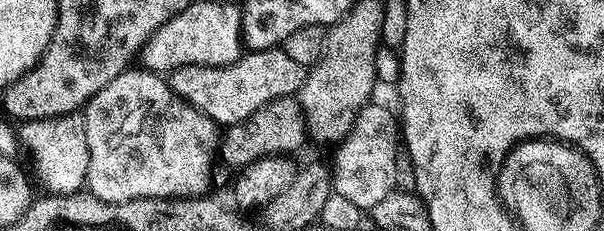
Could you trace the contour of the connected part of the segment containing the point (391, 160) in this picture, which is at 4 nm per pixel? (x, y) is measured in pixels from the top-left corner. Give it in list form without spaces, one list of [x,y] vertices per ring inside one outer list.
[[[370,103],[358,115],[353,130],[336,146],[337,154],[331,164],[333,193],[355,203],[362,211],[371,211],[398,184],[397,159],[399,156],[399,121],[389,109]]]

